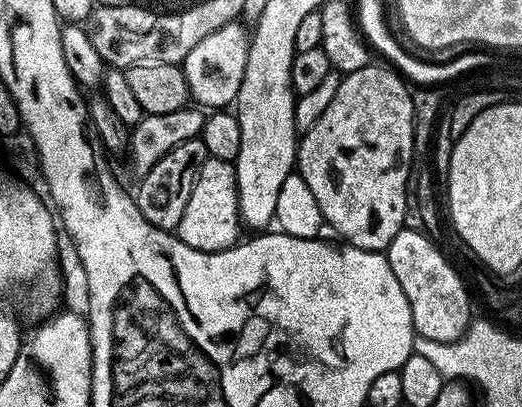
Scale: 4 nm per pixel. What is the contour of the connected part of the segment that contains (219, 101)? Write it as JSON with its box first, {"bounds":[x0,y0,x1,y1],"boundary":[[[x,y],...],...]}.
{"bounds":[181,22,249,110],"boundary":[[[236,22],[213,30],[209,38],[201,38],[201,42],[197,42],[197,46],[193,46],[193,50],[189,50],[189,54],[183,59],[181,67],[190,99],[200,109],[223,110],[235,103],[241,88],[241,78],[245,76],[249,43],[246,31],[243,32],[240,26],[242,25]]]}

